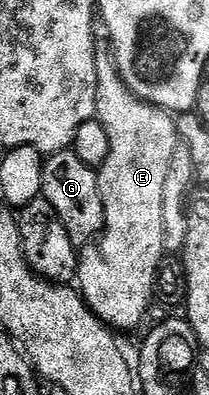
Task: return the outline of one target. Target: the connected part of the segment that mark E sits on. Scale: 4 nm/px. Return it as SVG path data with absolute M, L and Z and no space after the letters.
M100 65L95 113L105 132L109 132L109 156L98 171L105 220L103 233L82 251L77 289L88 308L112 331L135 330L146 320L147 313L151 310L151 301L155 302L157 298L156 282L159 266L165 257L163 245L167 242L167 218L163 215L163 205L167 202L167 177L171 174L175 149L181 146L181 139L176 119L168 111L139 97L123 81L114 65Z

